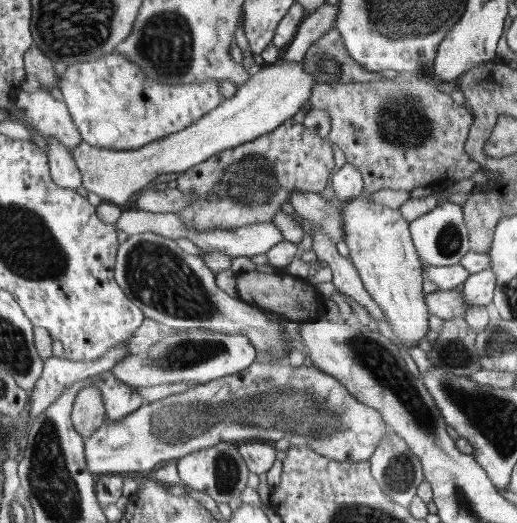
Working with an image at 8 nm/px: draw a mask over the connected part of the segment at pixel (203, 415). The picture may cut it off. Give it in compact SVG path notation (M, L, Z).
M259 359L254 362L252 366L247 367L244 371L240 373L226 376L225 378L220 378L217 380L209 381L208 383L200 383L200 385L190 388L185 392L180 392L177 394L172 394L166 398L156 400L152 403L147 403L140 407L138 411L130 414L129 417L120 419L119 421L112 421L108 419L105 424L98 430L92 437L88 437L85 440L85 452L86 459L88 462L88 469L95 475L99 476L101 474L115 474L115 473L144 473L144 471L153 471L161 466L164 466L167 462L178 461L180 458L190 455L196 451L202 449L214 447L224 440L239 440L239 439L265 439L265 443L270 443L273 445L278 439L285 439L291 441L292 445L298 447L307 447L328 456L329 458L343 461L353 461L353 462L365 462L373 457L374 452L381 445L381 441L387 437L390 427L385 422L382 417L381 411L370 407L361 400L356 399L350 392L349 388L341 382L341 380L336 379L333 375L322 371L320 368L313 366L298 366L292 367L289 363L282 363L281 361L270 362L269 359Z

